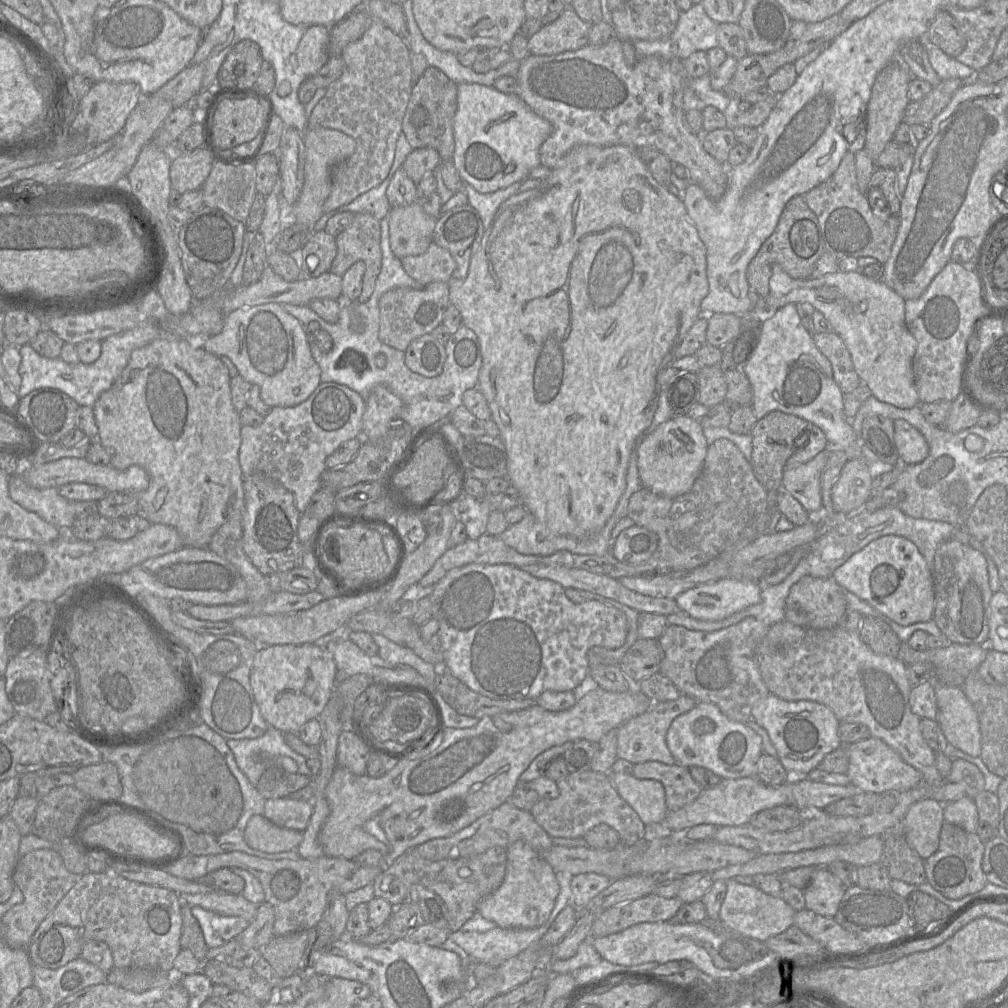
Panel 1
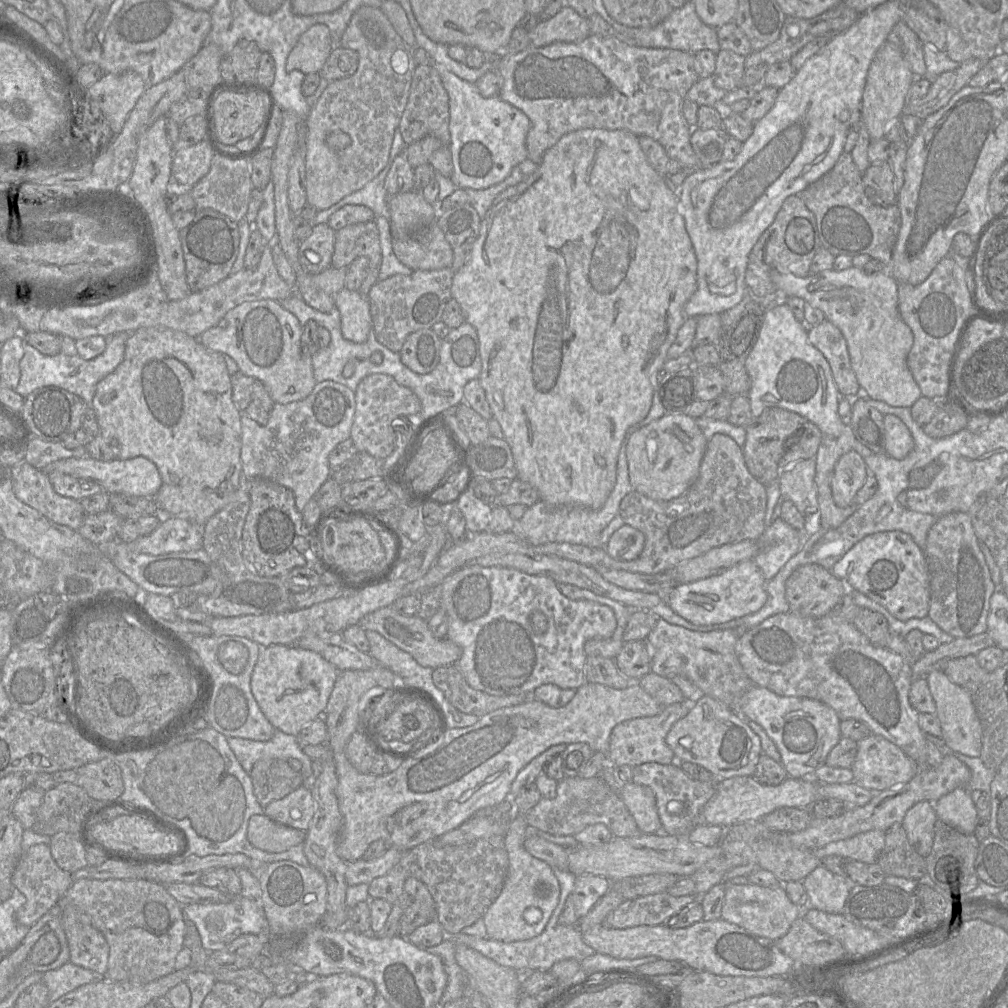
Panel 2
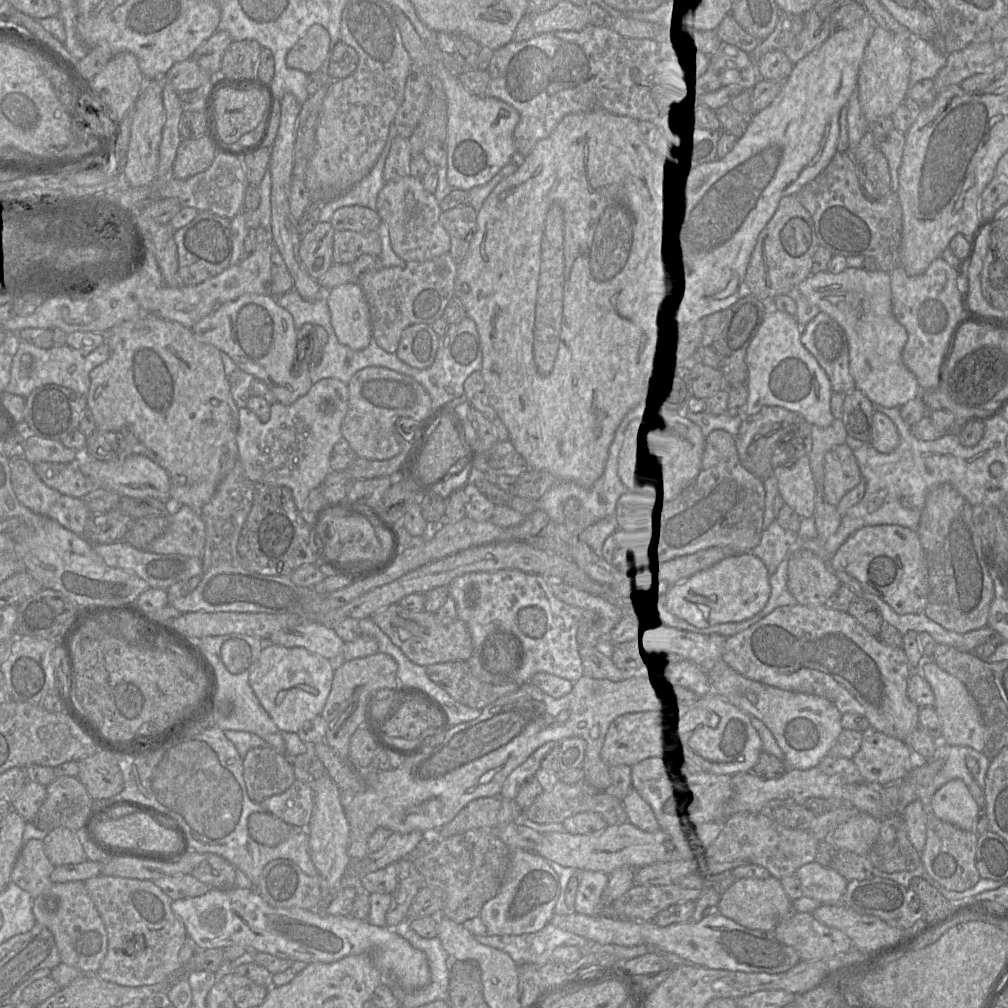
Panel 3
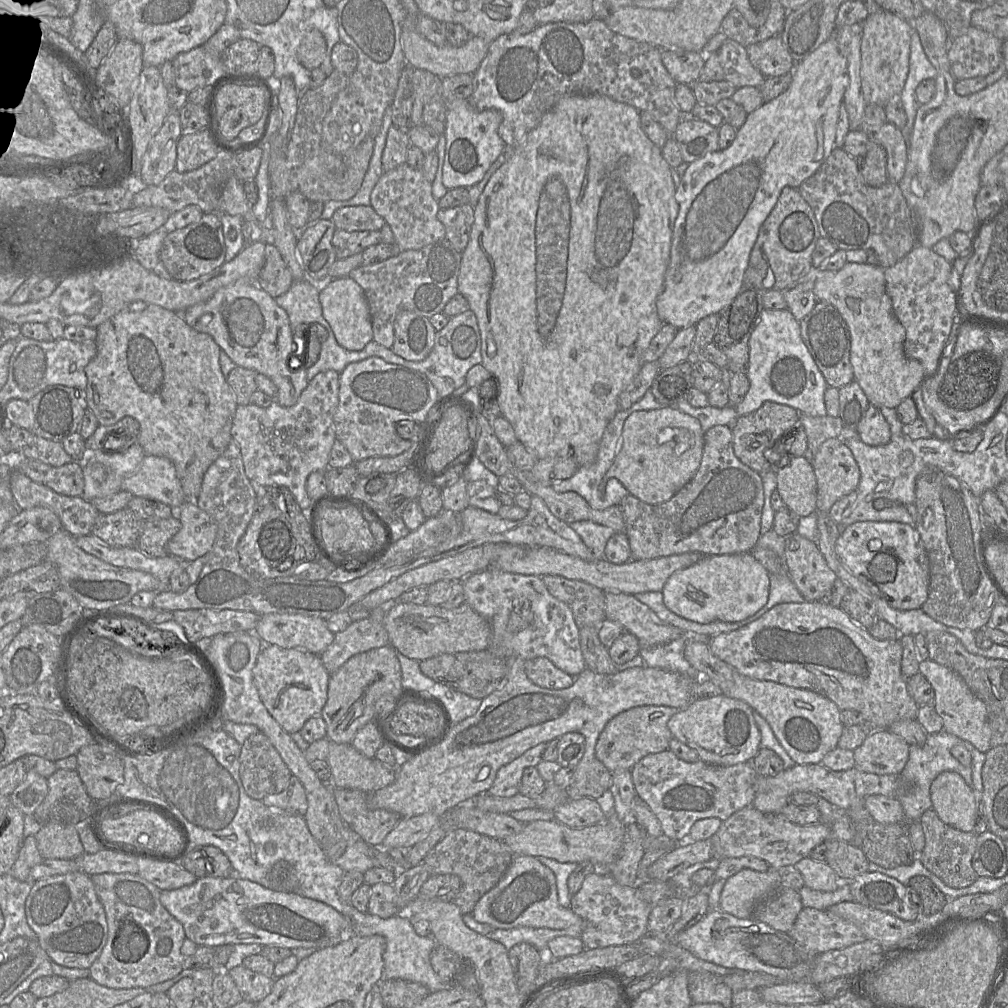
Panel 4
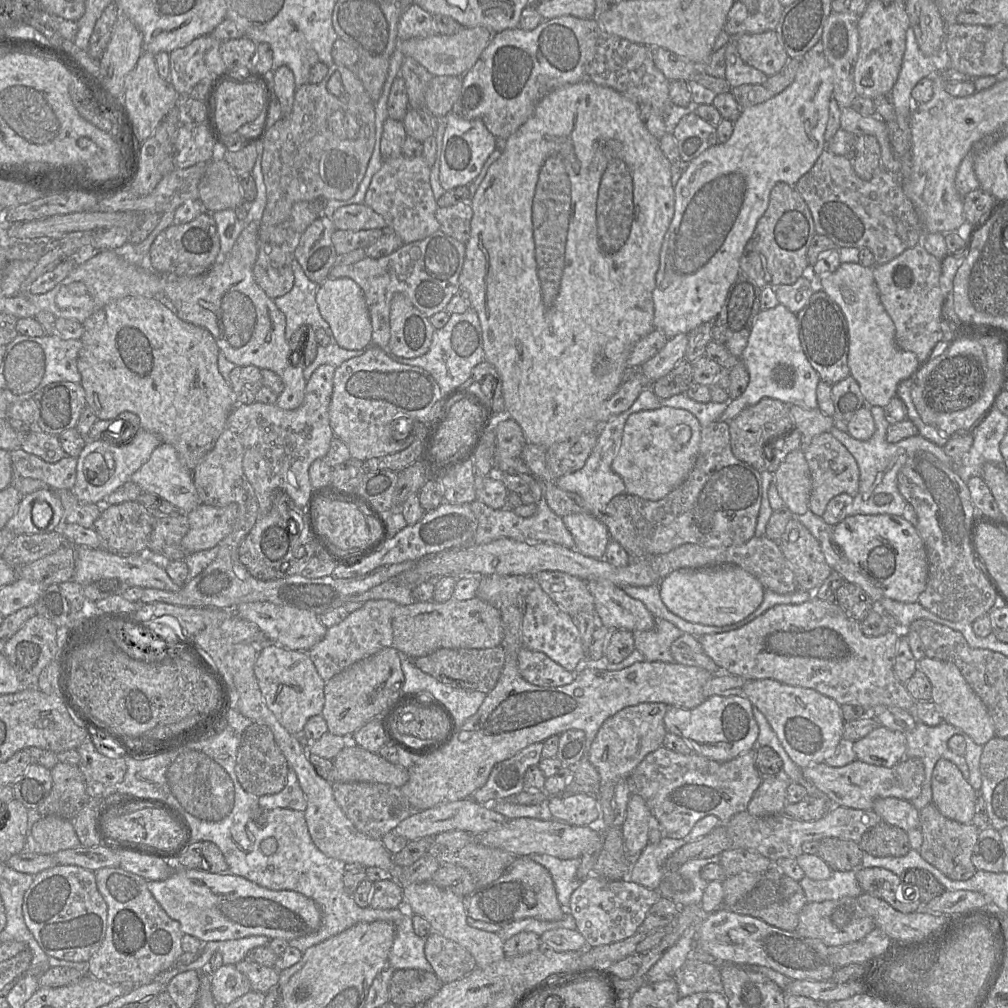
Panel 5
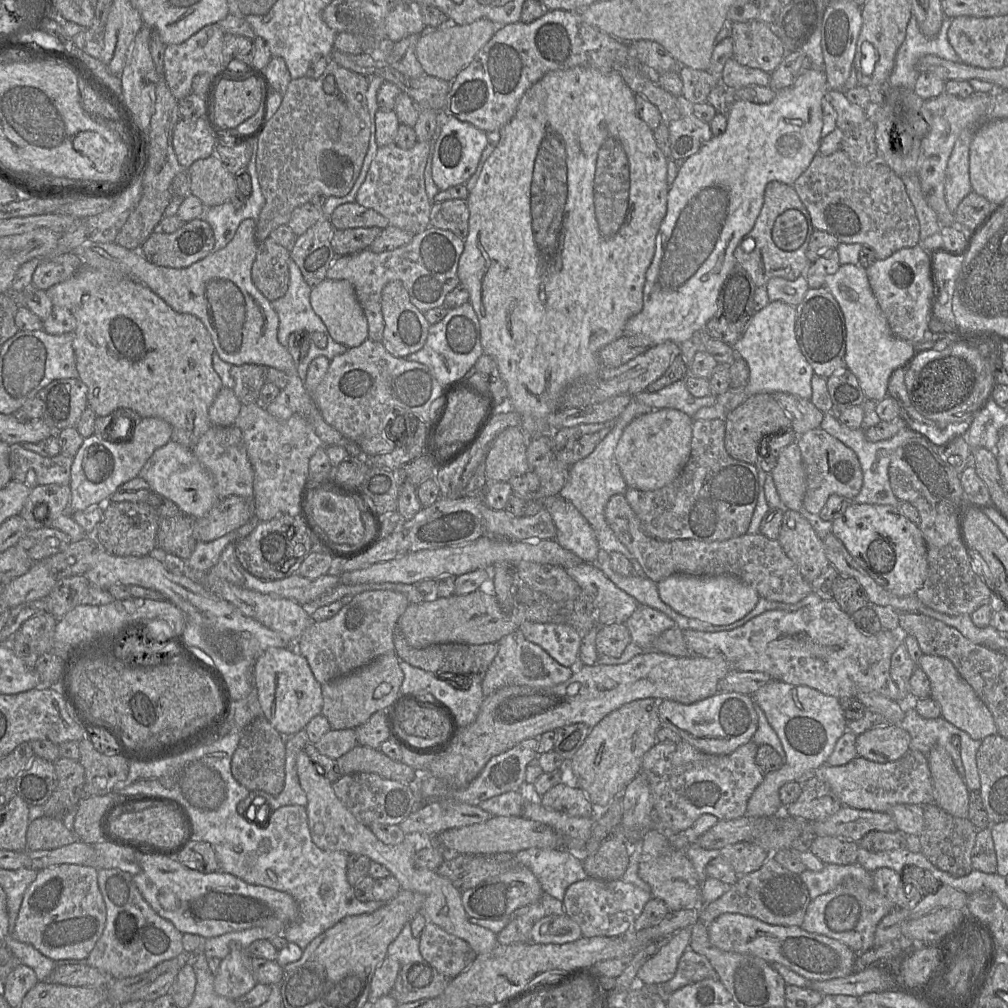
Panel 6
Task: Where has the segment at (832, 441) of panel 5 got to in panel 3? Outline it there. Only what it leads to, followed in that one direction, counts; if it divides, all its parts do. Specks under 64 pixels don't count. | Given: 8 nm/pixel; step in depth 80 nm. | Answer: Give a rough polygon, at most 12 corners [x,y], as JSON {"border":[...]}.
{"border":[[847,443],[824,460],[825,500],[836,506],[862,480]]}

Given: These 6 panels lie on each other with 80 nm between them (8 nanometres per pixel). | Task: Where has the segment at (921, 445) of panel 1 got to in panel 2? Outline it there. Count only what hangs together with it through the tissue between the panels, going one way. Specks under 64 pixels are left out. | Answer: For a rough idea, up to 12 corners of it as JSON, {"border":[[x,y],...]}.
{"border":[[884,415],[886,452],[904,459],[914,448],[908,427]]}

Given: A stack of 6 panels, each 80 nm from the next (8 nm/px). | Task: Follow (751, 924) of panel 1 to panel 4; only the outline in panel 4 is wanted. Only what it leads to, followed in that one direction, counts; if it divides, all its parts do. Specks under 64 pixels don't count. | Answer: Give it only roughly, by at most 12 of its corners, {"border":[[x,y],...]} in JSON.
{"border":[[741,870],[724,880],[719,909],[749,918],[781,885],[778,870]]}

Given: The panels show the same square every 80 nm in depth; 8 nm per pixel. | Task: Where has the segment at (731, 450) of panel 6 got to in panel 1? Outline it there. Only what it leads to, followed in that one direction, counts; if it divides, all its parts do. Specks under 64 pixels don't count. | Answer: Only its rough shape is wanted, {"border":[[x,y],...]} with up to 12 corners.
{"border":[[772,411],[758,420],[751,466],[768,492],[810,438],[809,422]]}

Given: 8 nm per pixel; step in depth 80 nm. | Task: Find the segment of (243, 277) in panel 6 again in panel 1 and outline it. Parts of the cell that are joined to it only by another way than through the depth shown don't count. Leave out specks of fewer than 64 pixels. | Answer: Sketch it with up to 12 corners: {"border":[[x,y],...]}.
{"border":[[239,308],[200,345],[227,356],[270,407],[321,383],[300,321]]}

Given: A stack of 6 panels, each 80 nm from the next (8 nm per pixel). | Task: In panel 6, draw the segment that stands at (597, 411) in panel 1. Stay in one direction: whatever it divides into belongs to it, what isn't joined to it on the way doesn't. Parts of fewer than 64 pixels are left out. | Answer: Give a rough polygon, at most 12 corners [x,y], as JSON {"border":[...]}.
{"border":[[551,71],[466,200],[460,283],[528,438],[643,308],[667,162]]}

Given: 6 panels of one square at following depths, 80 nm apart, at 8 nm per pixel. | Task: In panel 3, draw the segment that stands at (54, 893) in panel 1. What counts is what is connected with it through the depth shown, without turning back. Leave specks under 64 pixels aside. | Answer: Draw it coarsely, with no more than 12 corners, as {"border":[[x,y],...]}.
{"border":[[43,841],[24,843],[11,881],[36,899],[52,886],[55,866]]}

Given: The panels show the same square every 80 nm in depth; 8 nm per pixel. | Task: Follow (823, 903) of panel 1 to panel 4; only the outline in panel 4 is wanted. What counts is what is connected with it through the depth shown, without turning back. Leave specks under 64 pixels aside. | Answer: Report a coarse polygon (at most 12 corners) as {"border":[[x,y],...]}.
{"border":[[801,859],[804,885],[834,891],[842,882],[826,862]]}

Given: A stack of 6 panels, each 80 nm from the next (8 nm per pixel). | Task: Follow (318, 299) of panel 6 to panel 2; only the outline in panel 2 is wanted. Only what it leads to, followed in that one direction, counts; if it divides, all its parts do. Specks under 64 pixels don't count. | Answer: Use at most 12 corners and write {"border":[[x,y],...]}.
{"border":[[343,288],[334,296],[343,337],[364,343],[372,329],[367,297]]}

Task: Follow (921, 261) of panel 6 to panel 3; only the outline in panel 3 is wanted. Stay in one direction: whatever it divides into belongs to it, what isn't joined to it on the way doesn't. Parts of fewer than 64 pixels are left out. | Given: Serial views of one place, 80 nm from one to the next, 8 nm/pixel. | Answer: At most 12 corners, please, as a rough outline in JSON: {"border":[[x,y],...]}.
{"border":[[941,256],[920,275],[889,274],[908,334],[903,362],[939,386],[951,337],[970,312],[959,270]]}

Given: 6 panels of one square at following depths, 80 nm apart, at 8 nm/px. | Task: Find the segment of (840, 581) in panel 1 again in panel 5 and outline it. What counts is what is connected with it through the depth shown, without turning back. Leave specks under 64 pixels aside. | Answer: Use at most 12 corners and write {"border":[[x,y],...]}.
{"border":[[898,515],[833,526],[846,558],[883,598],[918,601],[928,561]]}

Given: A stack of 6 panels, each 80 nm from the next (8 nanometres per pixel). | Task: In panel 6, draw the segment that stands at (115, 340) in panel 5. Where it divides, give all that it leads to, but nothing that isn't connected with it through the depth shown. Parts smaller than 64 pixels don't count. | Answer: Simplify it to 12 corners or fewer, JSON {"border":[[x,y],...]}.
{"border":[[133,278],[82,297],[88,407],[192,450],[224,387],[201,320]]}

